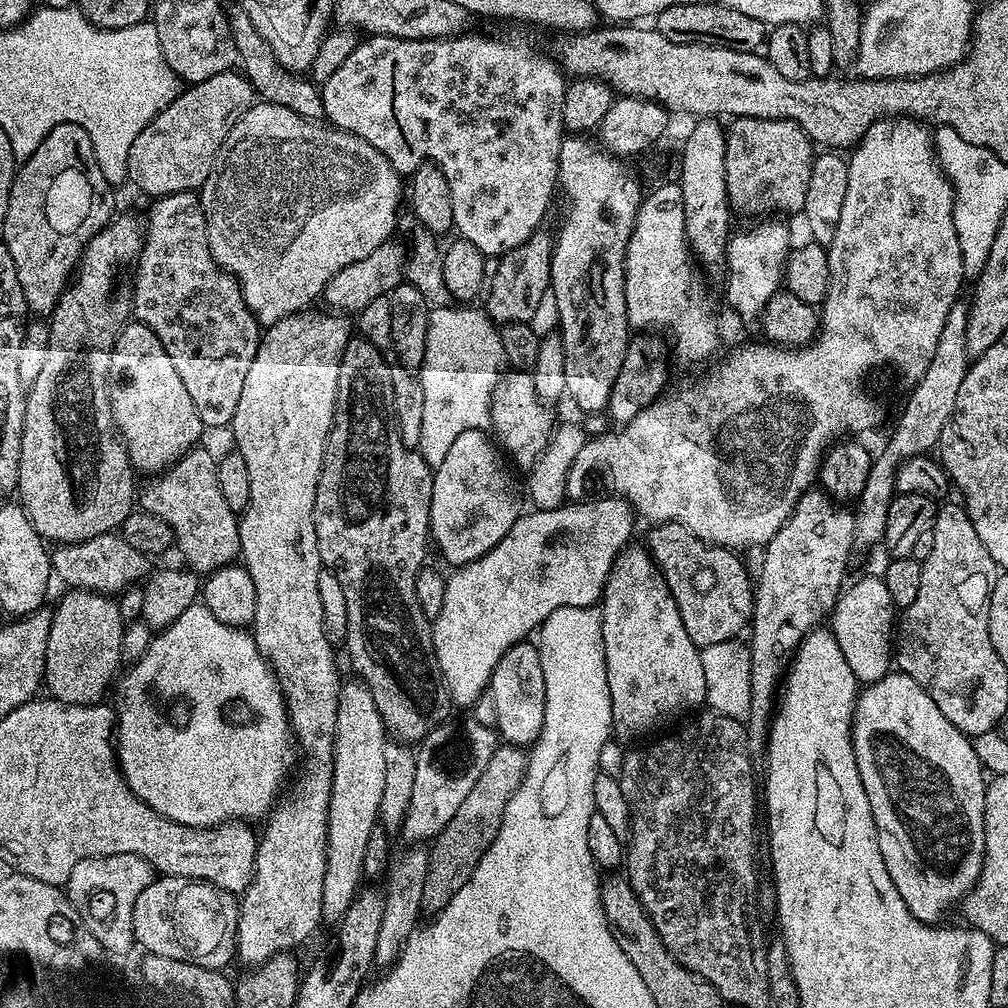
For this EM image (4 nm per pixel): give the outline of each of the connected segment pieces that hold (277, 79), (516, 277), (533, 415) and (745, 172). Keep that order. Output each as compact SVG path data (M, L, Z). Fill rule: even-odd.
M232 2L232 5L229 3L226 11L243 75L247 76L249 82L252 83L252 89L255 90L257 97L266 104L286 106L290 110L294 110L294 114L304 116L308 120L323 121L325 119L324 103L320 97L320 88L311 79L286 70L286 66L282 66L278 62L278 58L274 58L274 50L270 50L270 42L266 42L266 38L262 38L262 34L258 34L254 22L250 22L246 10L241 8L239 3Z
M537 230L522 246L510 250L505 256L495 261L496 273L491 273L490 283L486 288L488 319L497 325L527 324L534 318L534 310L538 310L538 302L542 302L542 294L550 290L552 283L552 250L554 236L550 231Z
M509 371L496 385L492 396L490 428L494 436L496 431L495 439L499 447L507 453L510 460L512 455L513 462L524 470L534 467L551 440L554 421L547 411L551 412L536 392L531 371Z
M735 117L726 128L726 186L729 205L737 213L760 216L756 218L784 214L780 212L799 213L806 202L806 190L810 190L813 159L812 140L794 121Z

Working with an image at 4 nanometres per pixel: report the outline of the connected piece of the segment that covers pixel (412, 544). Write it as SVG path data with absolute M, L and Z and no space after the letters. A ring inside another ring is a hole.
M356 334L351 337L344 351L338 374L338 394L336 395L336 413L332 419L332 429L326 442L322 470L316 487L314 498L314 530L316 531L316 545L320 555L320 563L329 572L333 572L342 582L342 595L346 598L346 638L344 644L348 648L348 656L356 667L355 675L367 686L370 694L374 694L374 706L378 706L378 714L382 714L382 722L389 733L392 732L397 741L419 742L433 732L439 724L449 719L450 697L444 679L440 677L440 667L436 661L436 651L432 645L432 626L430 620L424 616L422 606L415 594L415 584L421 569L425 567L424 555L430 552L430 502L432 501L433 468L420 457L419 451L410 450L402 442L400 431L396 429L397 414L394 410L394 386L392 385L393 369L388 368L384 361L385 353Z

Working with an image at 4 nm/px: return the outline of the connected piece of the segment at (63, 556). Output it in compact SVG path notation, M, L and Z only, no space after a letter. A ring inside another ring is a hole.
M116 532L98 534L94 538L86 538L77 544L62 544L51 549L52 571L57 581L68 584L69 589L86 588L90 592L103 592L105 594L119 594L125 588L139 585L149 575L149 557L144 556L130 542L126 542L123 535Z

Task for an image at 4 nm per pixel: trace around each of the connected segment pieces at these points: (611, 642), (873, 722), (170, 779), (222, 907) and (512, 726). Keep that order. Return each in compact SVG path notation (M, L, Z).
M626 546L617 554L606 578L600 608L602 642L606 650L606 682L610 686L612 726L617 737L644 736L662 727L664 720L679 712L691 713L699 709L708 699L706 674L699 651L696 644L690 642L686 626L682 626L682 614L678 614L678 606L666 586L664 576L652 561L652 554L647 547L632 547Z
M892 670L887 676L882 677L880 681L865 683L859 689L856 698L856 708L852 712L852 745L854 746L854 758L858 762L858 774L862 778L862 786L866 790L866 798L870 802L870 814L874 814L874 826L878 834L878 850L882 850L882 862L886 862L886 874L890 874L890 882L894 882L894 886L898 886L898 894L902 894L902 902L906 902L906 906L910 910L910 914L914 914L914 918L918 918L924 924L939 925L940 920L952 907L959 905L964 897L972 891L972 888L978 882L980 871L984 865L984 789L986 787L986 769L980 763L979 756L975 752L973 741L965 736L962 730L958 730L958 726L954 726L954 722L950 722L950 718L946 718L942 714L942 710L938 710L938 706L934 706L934 698L930 698L930 694L926 694L926 690L922 690L922 686L918 686L918 682L914 682L914 678L910 678L905 672Z
M197 602L182 610L182 614L178 614L178 618L169 628L153 635L150 650L146 650L146 654L142 654L142 658L135 660L129 668L132 669L125 676L123 673L119 677L120 693L117 694L116 700L114 699L114 747L120 773L124 775L124 780L133 794L142 802L146 802L146 806L150 806L159 816L165 816L191 828L214 828L217 824L229 823L233 818L248 818L244 816L267 817L293 771L292 759L297 759L298 752L294 747L292 728L288 725L288 708L284 705L280 684L276 681L272 667L258 650L251 631L226 626L226 622L218 622L218 618L214 618L214 614L210 614L210 610L204 607L203 603Z
M160 876L138 894L138 902L134 902L132 915L132 935L135 943L145 949L145 953L154 956L165 956L182 962L190 962L194 966L227 969L227 964L236 956L236 927L240 905L233 893L205 884L202 880L191 880L181 876Z
M521 642L510 646L510 650L502 654L498 666L494 666L490 691L494 696L497 711L495 727L499 735L509 744L535 745L536 739L540 737L546 714L546 682L542 674L539 647L532 642Z

